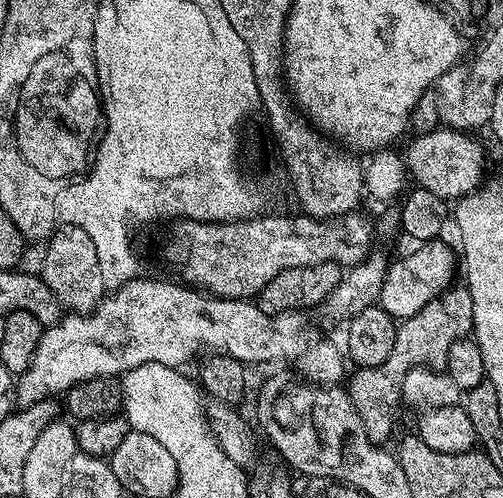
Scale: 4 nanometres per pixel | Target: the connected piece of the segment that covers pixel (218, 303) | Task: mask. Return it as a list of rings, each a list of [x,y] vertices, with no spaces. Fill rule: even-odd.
[[[138,277],[124,284],[118,290],[121,291],[118,295],[110,294],[98,306],[95,313],[66,314],[60,323],[50,326],[42,334],[41,344],[32,365],[16,380],[16,402],[18,399],[21,402],[18,404],[21,405],[38,403],[68,393],[76,383],[88,379],[121,377],[126,371],[148,363],[181,369],[188,359],[195,358],[200,351],[205,350],[209,353],[229,355],[246,365],[277,363],[280,359],[293,361],[297,356],[305,354],[307,350],[305,323],[301,320],[300,314],[268,315],[261,311],[256,302],[247,299],[218,299],[200,290],[190,289],[180,282],[177,283],[152,283],[149,279]]]

